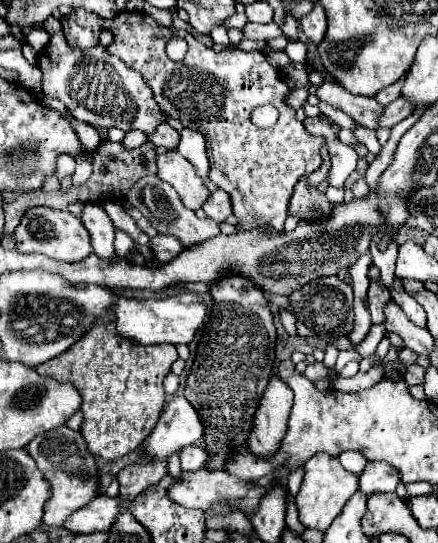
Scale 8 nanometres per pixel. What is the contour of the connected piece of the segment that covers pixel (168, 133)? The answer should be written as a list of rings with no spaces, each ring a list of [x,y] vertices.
[[[160,123],[156,129],[154,129],[154,135],[150,135],[148,139],[150,143],[154,143],[156,147],[168,147],[168,149],[174,149],[178,145],[178,131],[168,127],[168,123]]]

